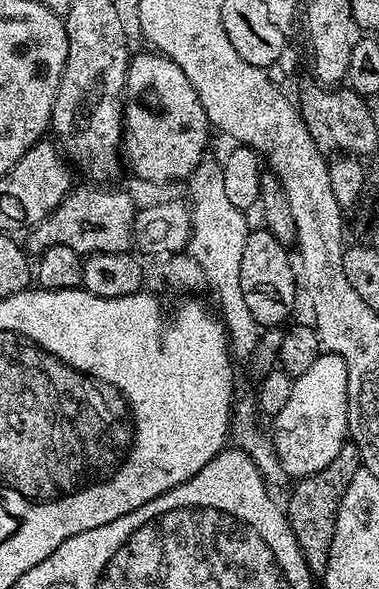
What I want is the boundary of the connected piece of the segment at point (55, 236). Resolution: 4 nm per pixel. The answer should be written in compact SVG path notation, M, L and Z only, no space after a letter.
M116 186L88 187L92 188L77 187L69 192L68 197L42 223L27 233L27 247L33 253L42 253L57 244L70 246L70 250L83 258L91 256L93 252L128 252L133 247L138 204L132 201L131 194L112 188Z

